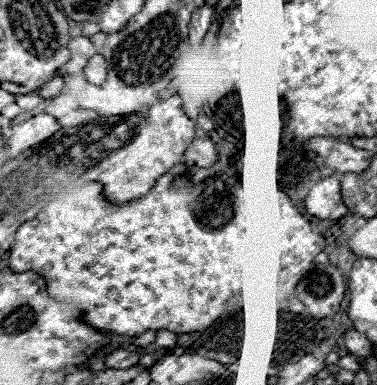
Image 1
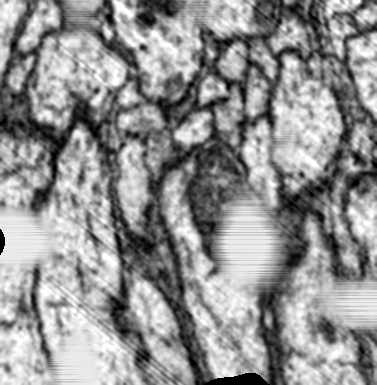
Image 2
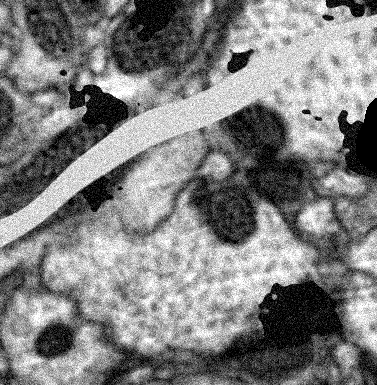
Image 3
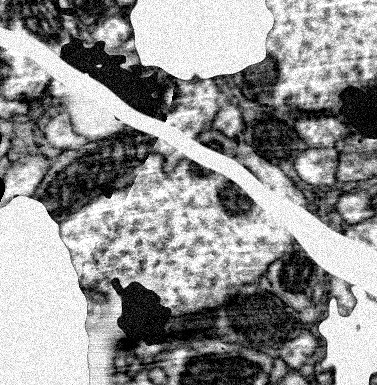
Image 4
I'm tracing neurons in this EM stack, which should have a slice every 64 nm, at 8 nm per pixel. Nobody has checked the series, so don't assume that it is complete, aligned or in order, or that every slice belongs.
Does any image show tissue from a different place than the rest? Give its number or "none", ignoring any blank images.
2

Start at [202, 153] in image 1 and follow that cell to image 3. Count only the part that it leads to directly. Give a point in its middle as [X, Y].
[217, 166]

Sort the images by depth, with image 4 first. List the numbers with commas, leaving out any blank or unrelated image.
4, 1, 3

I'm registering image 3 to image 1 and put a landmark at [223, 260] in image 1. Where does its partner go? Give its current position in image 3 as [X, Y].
[245, 272]

